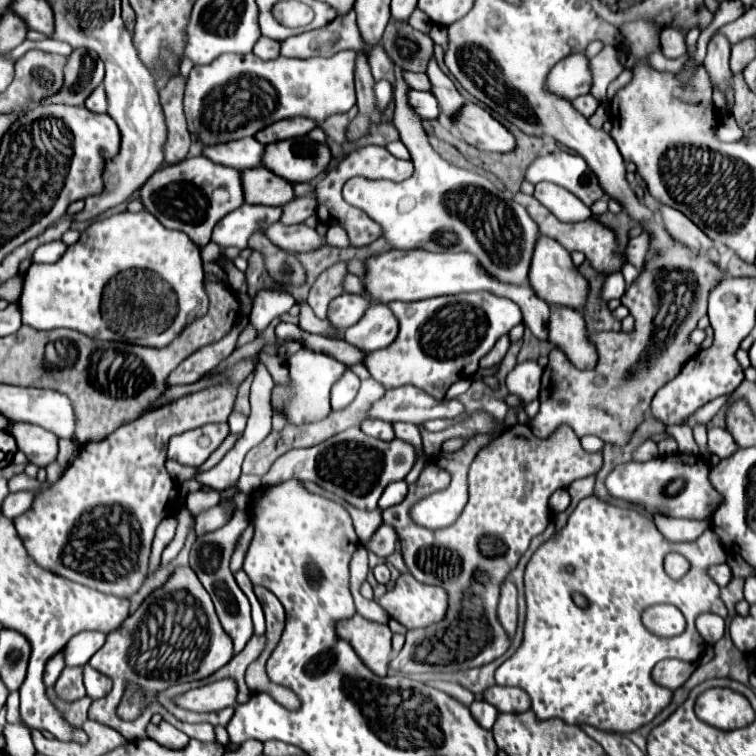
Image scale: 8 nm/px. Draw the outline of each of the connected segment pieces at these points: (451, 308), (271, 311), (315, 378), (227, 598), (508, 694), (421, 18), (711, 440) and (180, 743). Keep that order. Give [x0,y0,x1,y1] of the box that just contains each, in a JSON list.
[[364,291,522,401],[250,289,294,331],[272,349,346,425],[190,511,254,651],[484,685,530,713],[408,7,430,33],[708,427,738,459],[146,721,188,749]]

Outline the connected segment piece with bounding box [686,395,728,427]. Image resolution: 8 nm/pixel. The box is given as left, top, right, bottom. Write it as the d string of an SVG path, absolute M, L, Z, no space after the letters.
M724 395L724 397L718 397L718 399L714 399L714 401L710 401L710 403L706 403L704 407L700 407L700 409L692 415L690 421L686 421L686 425L694 427L696 423L708 423L708 421L722 409L722 405L726 405L726 403L728 403L728 397L726 397L726 395Z

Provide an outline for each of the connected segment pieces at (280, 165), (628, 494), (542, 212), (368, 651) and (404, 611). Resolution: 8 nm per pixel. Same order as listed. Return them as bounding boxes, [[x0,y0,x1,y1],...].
[[262,137,330,183],[606,455,720,519],[514,193,626,273],[336,615,392,677],[378,573,448,629]]

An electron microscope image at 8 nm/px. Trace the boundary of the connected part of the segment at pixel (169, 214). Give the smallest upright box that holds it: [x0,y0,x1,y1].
[140,157,242,247]

